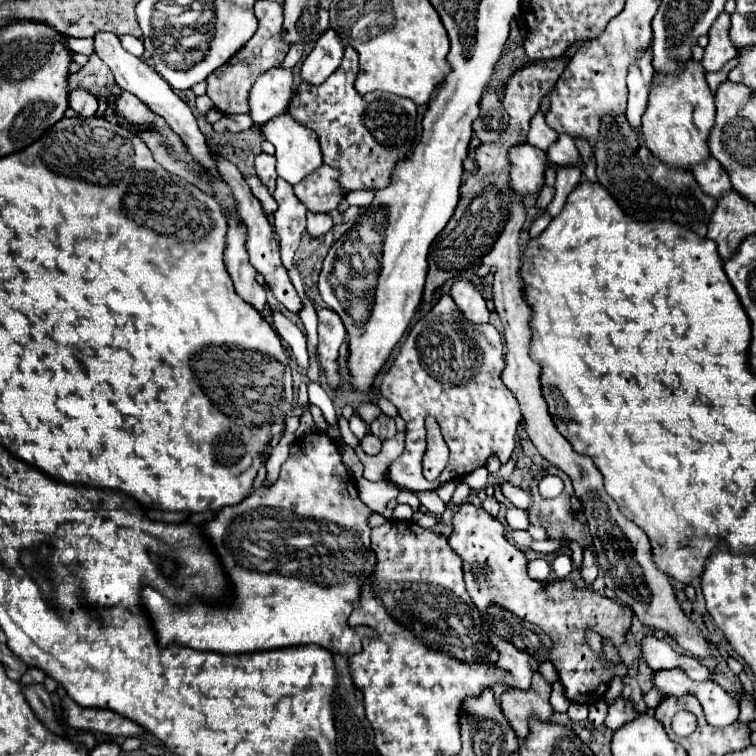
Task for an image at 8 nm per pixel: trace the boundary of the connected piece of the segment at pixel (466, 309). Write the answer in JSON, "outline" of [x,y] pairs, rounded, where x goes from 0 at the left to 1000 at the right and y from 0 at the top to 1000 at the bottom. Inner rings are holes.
{"outline":[[[602,369],[599,380],[597,380],[597,393],[602,396],[602,401],[607,403],[607,409],[612,411],[612,417],[620,425],[628,427],[644,427],[647,425],[647,409],[642,403],[642,396],[634,385],[634,380],[620,372],[620,369]]]}

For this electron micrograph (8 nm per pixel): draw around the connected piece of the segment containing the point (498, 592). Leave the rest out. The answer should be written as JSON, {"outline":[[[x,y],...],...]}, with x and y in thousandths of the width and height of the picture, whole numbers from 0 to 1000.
{"outline":[[[612,665],[604,673],[599,684],[599,702],[591,716],[612,742],[618,784],[636,811],[644,811],[644,806],[657,798],[684,816],[710,824],[731,845],[729,874],[755,929],[775,933],[787,930],[800,919],[811,896],[824,897],[828,893],[829,884],[825,880],[787,869],[776,853],[774,837],[782,832],[795,840],[799,851],[810,848],[813,857],[819,858],[829,845],[835,819],[840,813],[832,800],[803,792],[784,776],[763,776],[753,763],[737,766],[731,771],[702,766],[697,761],[697,737],[671,713],[668,694],[657,684],[649,684],[639,671],[626,665]]]}

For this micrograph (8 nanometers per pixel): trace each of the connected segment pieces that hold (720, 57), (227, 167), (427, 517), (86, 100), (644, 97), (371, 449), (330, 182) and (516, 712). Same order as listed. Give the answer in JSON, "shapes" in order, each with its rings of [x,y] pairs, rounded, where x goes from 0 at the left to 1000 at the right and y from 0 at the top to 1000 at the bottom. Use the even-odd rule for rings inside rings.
{"shapes":[[[[954,17],[946,25],[946,33],[940,33],[938,60],[933,62],[933,75],[927,81],[933,97],[954,94],[975,73],[975,65],[964,57],[962,38],[964,38],[964,20]]],[[[279,202],[279,208],[282,208],[282,213],[284,213],[287,229],[290,229],[290,231],[295,234],[295,239],[303,245],[306,258],[308,258],[308,263],[311,263],[311,269],[313,269],[313,271],[311,271],[311,279],[313,279],[316,295],[327,303],[324,327],[327,327],[332,351],[340,356],[340,361],[345,361],[345,364],[351,366],[351,374],[353,374],[356,382],[361,385],[364,396],[372,398],[382,411],[396,414],[396,411],[398,411],[398,396],[396,396],[396,390],[390,388],[388,374],[382,372],[380,358],[377,358],[377,353],[374,353],[374,348],[372,348],[372,340],[369,340],[369,319],[364,316],[364,306],[361,306],[361,300],[356,298],[356,290],[353,290],[348,274],[343,271],[343,263],[332,255],[332,250],[329,250],[329,245],[324,242],[319,226],[316,226],[306,213],[300,213],[300,210],[295,210],[292,205],[284,205],[284,202]]],[[[556,676],[548,679],[545,689],[560,698],[571,698],[578,693],[578,688],[570,680]]],[[[104,120],[104,123],[91,123],[91,142],[99,144],[99,149],[104,155],[123,155],[128,147],[128,128],[120,128],[120,123],[115,120]]],[[[856,67],[856,70],[845,70],[845,81],[840,81],[840,86],[835,89],[835,97],[829,99],[829,115],[832,115],[829,160],[843,173],[845,181],[851,181],[848,155],[851,155],[853,144],[856,144],[861,112],[864,112],[861,67]]],[[[483,575],[483,581],[478,583],[478,591],[480,591],[480,597],[485,599],[485,602],[501,602],[501,597],[504,597],[504,583],[496,578],[496,575]]],[[[425,218],[411,231],[406,231],[398,242],[393,242],[390,258],[406,271],[409,279],[417,282],[438,282],[448,276],[456,263],[456,253],[448,245],[451,226],[435,218]]],[[[710,890],[702,911],[671,911],[663,917],[663,938],[679,962],[687,980],[700,972],[700,951],[710,948],[713,954],[729,954],[731,938],[726,933],[729,906]]]]}

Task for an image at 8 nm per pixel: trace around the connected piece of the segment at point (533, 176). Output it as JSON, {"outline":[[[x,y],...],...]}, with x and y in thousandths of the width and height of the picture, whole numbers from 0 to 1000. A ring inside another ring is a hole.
{"outline":[[[694,189],[676,197],[673,210],[679,216],[676,224],[676,247],[689,261],[705,261],[721,245],[721,213],[724,202]]]}

